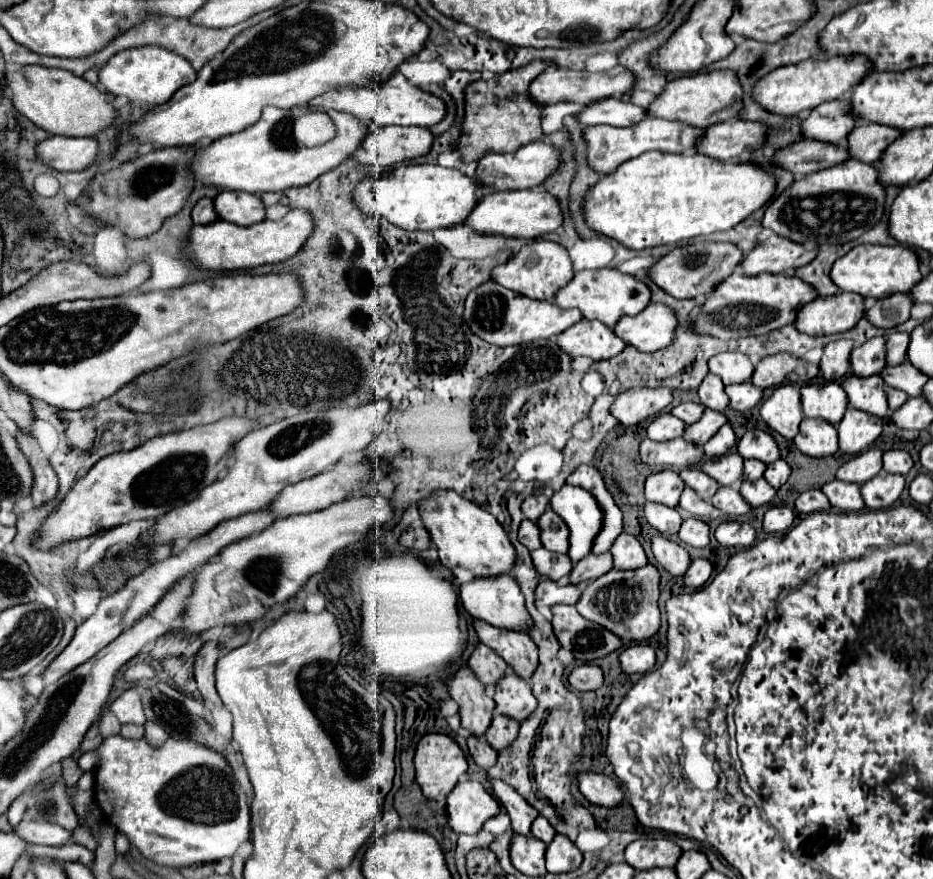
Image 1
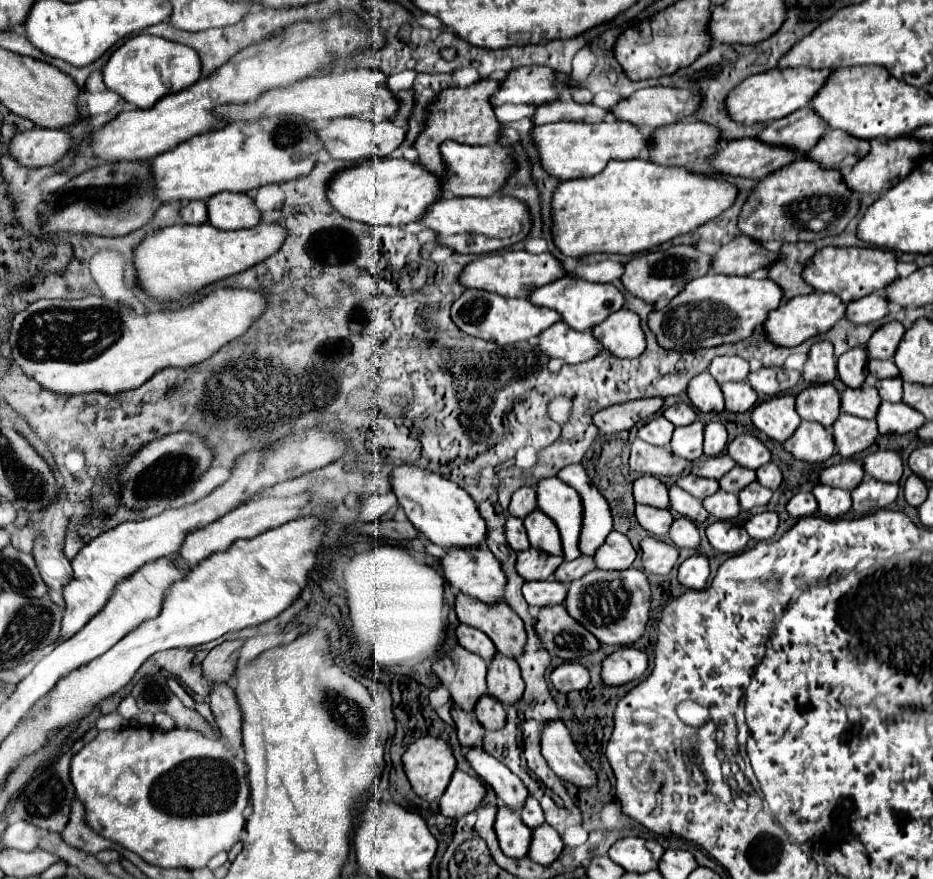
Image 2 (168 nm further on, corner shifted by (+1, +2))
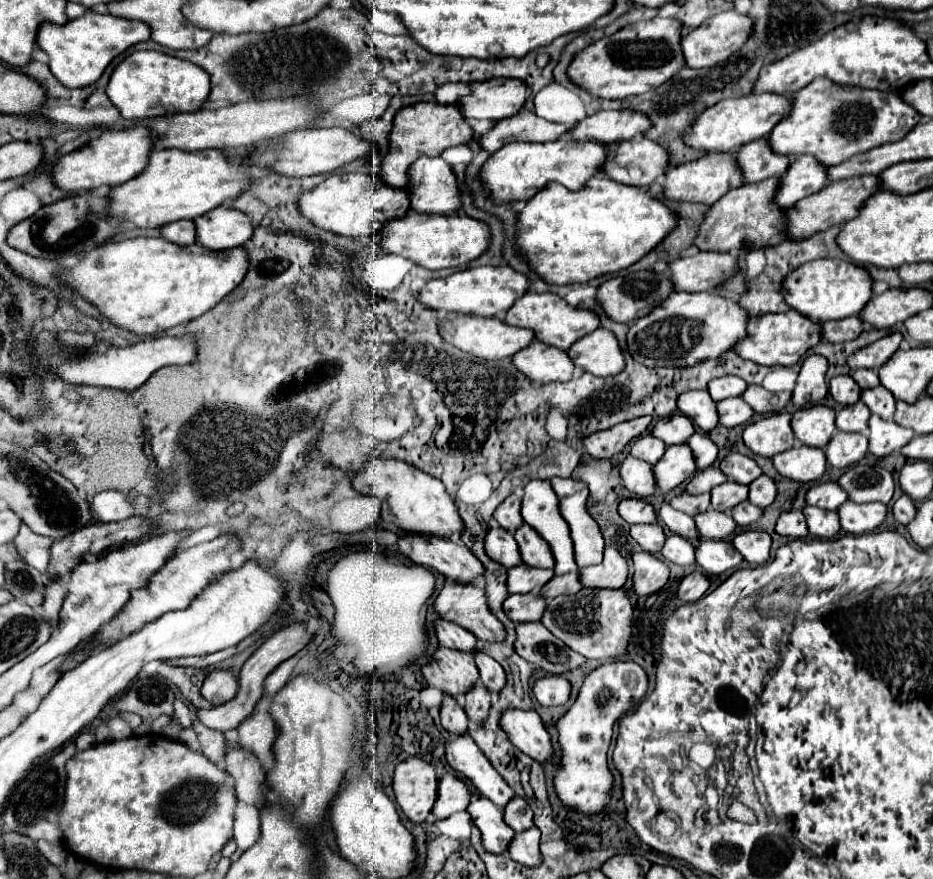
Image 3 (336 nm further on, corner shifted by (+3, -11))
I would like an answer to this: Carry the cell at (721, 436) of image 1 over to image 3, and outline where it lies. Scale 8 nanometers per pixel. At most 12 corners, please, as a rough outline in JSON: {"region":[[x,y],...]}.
{"region":[[703,433],[691,435],[687,445],[697,469],[711,467],[717,445]]}

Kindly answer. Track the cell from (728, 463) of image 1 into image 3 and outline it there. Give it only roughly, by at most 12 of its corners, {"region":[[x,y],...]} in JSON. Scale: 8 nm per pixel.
{"region":[[719,469],[697,471],[687,483],[687,491],[709,493],[727,481]]}

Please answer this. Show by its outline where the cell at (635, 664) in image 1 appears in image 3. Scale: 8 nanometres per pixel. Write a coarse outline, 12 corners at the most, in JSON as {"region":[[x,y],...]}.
{"region":[[635,661],[593,669],[557,721],[563,807],[607,809],[613,725],[647,693]]}

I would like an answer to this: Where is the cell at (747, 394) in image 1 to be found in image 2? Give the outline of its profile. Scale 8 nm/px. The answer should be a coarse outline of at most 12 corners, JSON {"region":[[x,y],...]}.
{"region":[[725,382],[725,406],[747,412],[757,404],[757,392],[747,382]]}

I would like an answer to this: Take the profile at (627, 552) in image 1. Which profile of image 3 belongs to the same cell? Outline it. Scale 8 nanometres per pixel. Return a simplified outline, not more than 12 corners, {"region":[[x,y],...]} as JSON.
{"region":[[607,547],[599,565],[579,569],[593,589],[621,589],[627,563]]}

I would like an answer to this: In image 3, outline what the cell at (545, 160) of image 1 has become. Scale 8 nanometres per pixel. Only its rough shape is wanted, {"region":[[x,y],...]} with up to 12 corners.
{"region":[[439,157],[407,171],[409,209],[455,213],[455,173]]}

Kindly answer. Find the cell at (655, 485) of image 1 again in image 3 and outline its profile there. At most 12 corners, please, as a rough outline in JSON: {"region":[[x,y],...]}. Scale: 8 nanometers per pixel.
{"region":[[621,499],[619,515],[629,525],[655,523],[653,507],[639,499]]}

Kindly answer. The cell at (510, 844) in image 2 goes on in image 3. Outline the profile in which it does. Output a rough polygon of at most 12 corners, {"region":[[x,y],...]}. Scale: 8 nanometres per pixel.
{"region":[[477,797],[467,807],[487,851],[505,853],[515,835],[503,811]]}

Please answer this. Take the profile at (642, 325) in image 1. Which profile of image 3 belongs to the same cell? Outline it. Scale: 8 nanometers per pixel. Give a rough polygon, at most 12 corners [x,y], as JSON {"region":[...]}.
{"region":[[595,329],[567,351],[595,377],[623,369],[615,335]]}

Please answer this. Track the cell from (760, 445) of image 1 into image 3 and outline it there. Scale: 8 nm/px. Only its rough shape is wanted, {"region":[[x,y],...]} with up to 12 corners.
{"region":[[729,453],[719,469],[749,485],[763,473],[751,457]]}

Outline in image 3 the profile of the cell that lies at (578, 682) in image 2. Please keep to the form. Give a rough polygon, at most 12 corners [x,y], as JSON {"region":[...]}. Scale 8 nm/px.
{"region":[[559,675],[535,681],[533,695],[545,707],[563,705],[571,685]]}

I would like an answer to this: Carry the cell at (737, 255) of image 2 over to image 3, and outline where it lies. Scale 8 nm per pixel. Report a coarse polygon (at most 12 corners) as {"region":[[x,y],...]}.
{"region":[[729,253],[669,263],[677,291],[711,291],[735,271]]}

